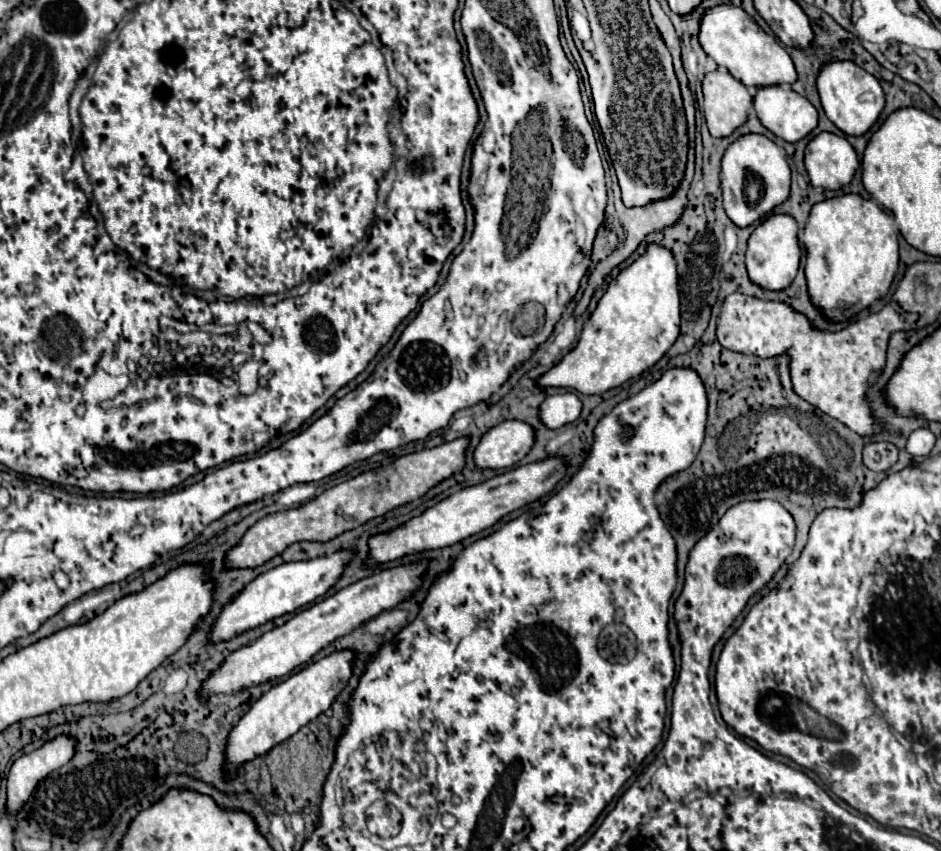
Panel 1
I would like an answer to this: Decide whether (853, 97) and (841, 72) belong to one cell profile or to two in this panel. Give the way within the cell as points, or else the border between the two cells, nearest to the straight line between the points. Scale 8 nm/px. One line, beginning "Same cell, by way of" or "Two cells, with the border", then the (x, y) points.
Same cell, by way of (848, 85)

